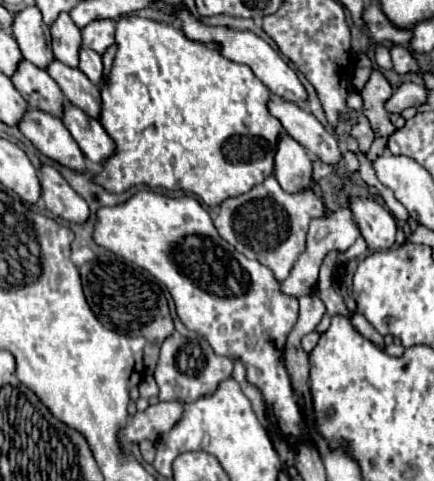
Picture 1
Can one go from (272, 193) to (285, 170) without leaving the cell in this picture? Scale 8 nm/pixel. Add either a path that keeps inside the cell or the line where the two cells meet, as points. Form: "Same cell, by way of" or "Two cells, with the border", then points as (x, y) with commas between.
Two cells, with the border (273, 175), (276, 177), (276, 180), (278, 180), (279, 185), (282, 187), (282, 190), (284, 190), (284, 192), (295, 194), (306, 190), (315, 190)

